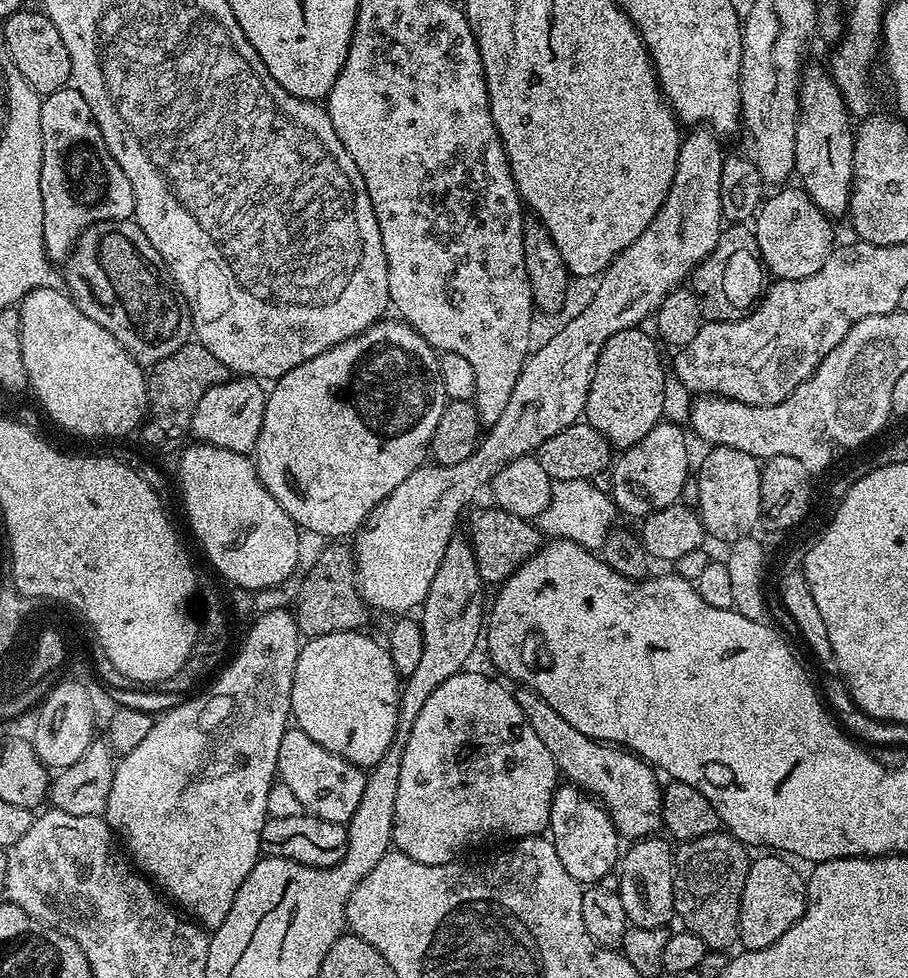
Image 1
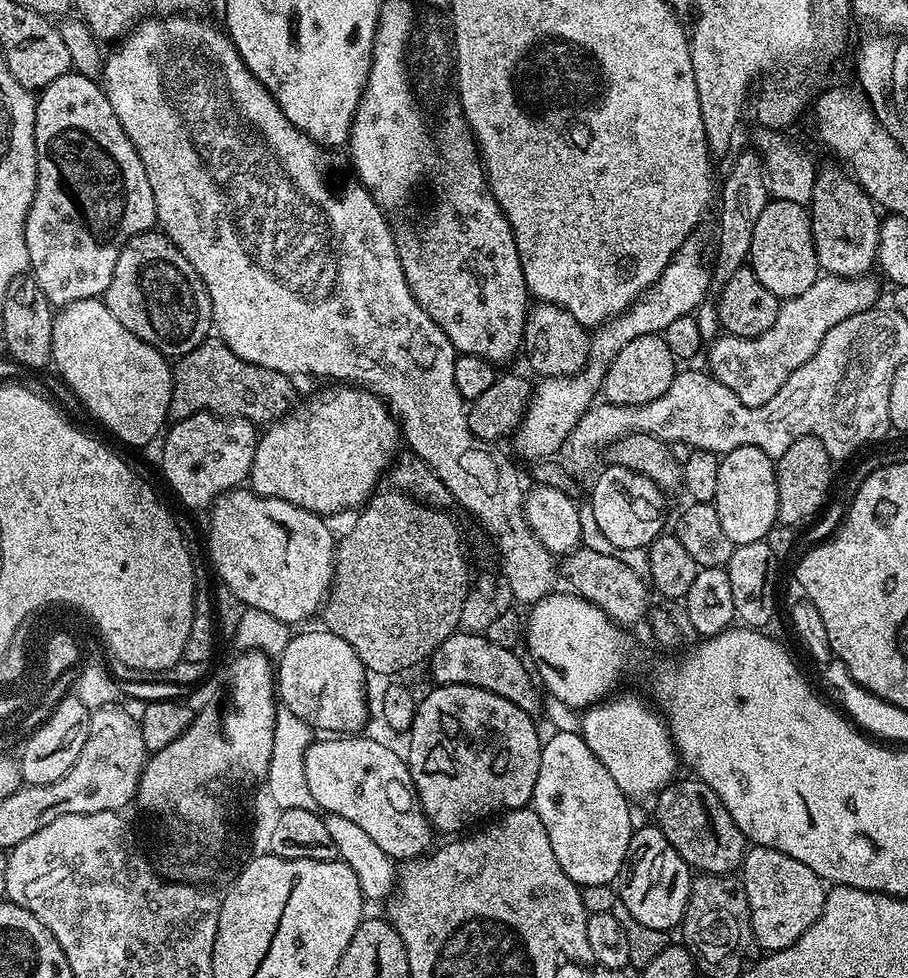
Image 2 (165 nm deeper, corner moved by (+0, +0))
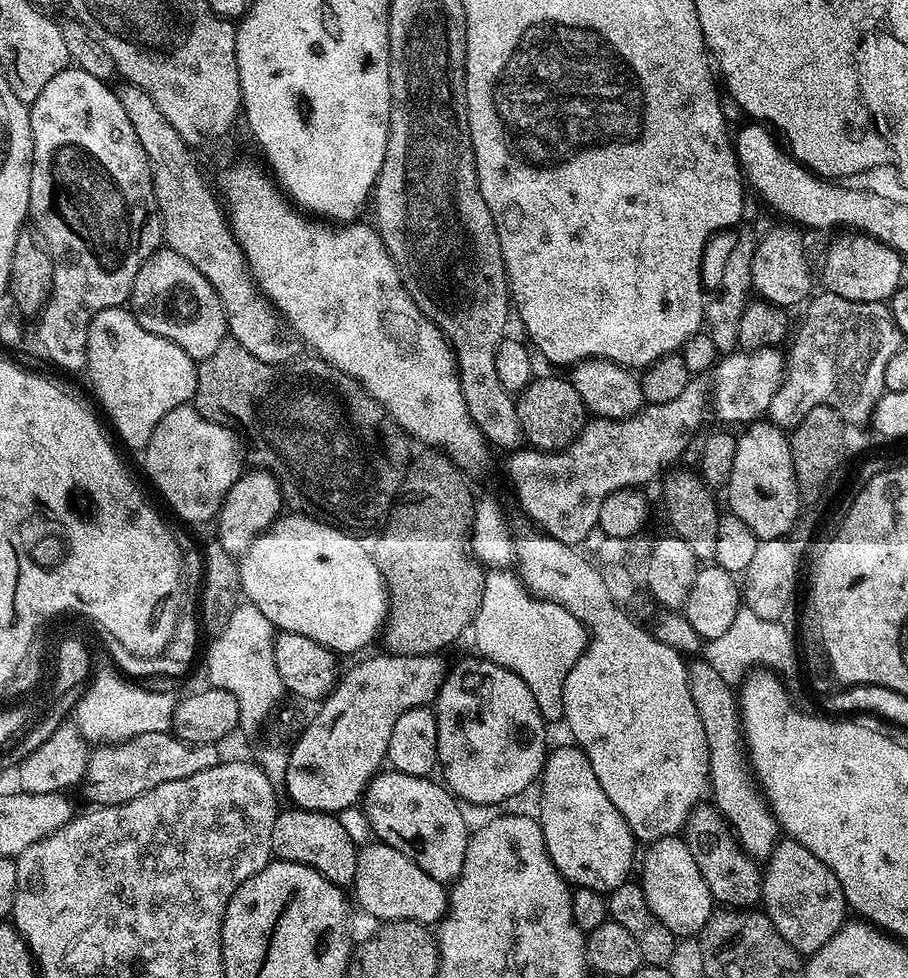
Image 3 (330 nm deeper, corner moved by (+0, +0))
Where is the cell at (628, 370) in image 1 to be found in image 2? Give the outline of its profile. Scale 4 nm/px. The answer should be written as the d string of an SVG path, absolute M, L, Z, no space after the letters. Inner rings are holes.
M651 332L639 336L626 342L626 346L622 346L622 350L618 350L616 357L609 362L604 375L603 399L609 405L622 406L639 406L654 402L654 398L662 398L662 394L670 390L670 382L674 382L677 371L677 358L670 354L670 346L666 346L663 335Z

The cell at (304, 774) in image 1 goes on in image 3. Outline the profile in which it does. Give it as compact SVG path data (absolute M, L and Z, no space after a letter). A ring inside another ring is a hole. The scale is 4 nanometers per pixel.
M381 770L364 789L362 807L379 843L394 846L394 850L406 854L430 878L452 882L464 865L470 827L464 821L461 801L443 783L435 784L432 780L428 776Z

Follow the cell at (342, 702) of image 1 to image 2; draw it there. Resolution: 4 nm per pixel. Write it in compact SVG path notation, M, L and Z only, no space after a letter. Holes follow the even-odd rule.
M304 632L293 635L286 646L286 650L278 657L276 669L276 690L278 700L283 707L290 710L290 714L298 714L302 722L306 722L313 730L324 734L356 734L368 720L368 692L364 689L366 669L363 662L354 654L354 646L333 632Z

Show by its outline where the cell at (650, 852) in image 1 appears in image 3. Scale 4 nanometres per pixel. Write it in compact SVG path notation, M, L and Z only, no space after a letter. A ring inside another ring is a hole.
M679 835L653 840L645 848L648 849L644 852L644 861L638 864L638 883L654 918L658 918L658 922L662 922L662 926L669 928L677 938L695 937L712 916L714 901L710 886L706 886L706 878L702 878L702 870L698 870L698 862L694 862L694 854L690 854Z

